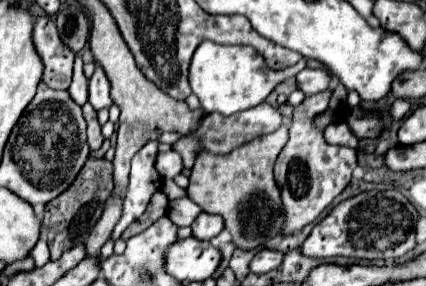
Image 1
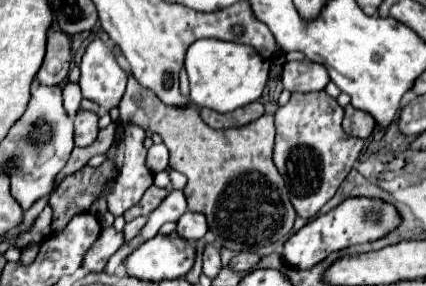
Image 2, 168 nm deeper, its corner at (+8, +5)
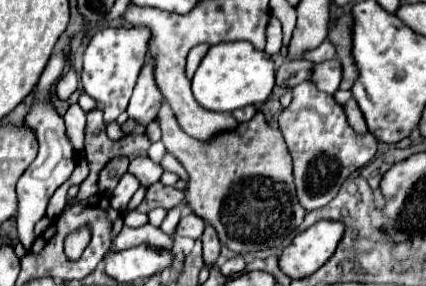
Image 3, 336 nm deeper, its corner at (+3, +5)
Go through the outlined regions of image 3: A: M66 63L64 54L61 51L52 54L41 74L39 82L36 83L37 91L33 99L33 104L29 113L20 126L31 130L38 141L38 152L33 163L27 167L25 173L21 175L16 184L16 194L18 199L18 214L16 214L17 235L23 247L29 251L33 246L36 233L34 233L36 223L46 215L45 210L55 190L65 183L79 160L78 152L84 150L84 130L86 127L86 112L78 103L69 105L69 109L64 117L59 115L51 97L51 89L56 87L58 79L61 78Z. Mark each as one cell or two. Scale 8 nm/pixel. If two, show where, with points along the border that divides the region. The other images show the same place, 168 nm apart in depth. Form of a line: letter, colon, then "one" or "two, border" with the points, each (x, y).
A: two, border (63, 117), (65, 134), (77, 152)

